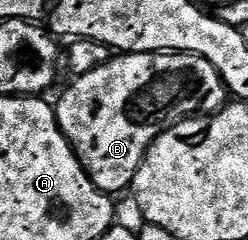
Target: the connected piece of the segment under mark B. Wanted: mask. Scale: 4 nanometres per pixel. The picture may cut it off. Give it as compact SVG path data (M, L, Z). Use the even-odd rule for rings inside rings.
M164 52L162 54L125 54L120 53L113 56L105 64L101 64L101 68L93 68L93 72L85 72L78 75L74 79L75 83L60 96L59 102L54 103L55 119L59 121L61 132L69 140L69 144L73 148L73 152L77 156L79 163L85 168L85 172L89 176L89 180L93 180L95 187L103 194L118 196L123 189L130 187L134 183L139 165L143 162L143 157L147 155L147 149L155 143L157 136L161 136L165 130L173 128L177 123L198 115L200 111L204 115L210 116L217 110L223 109L229 101L229 91L224 86L221 76L217 72L217 68L213 68L213 64L209 64L209 60L205 60L200 54L181 54L178 52Z

